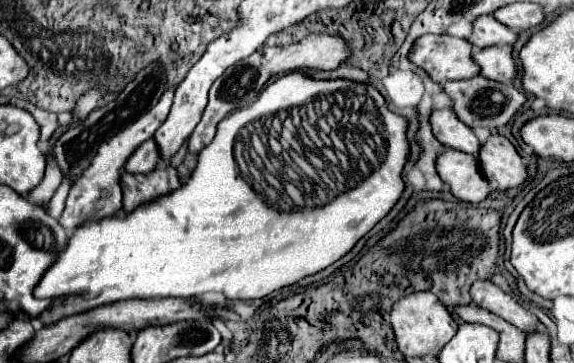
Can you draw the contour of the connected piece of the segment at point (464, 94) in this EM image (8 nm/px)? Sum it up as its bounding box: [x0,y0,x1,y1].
[443,75,527,129]

